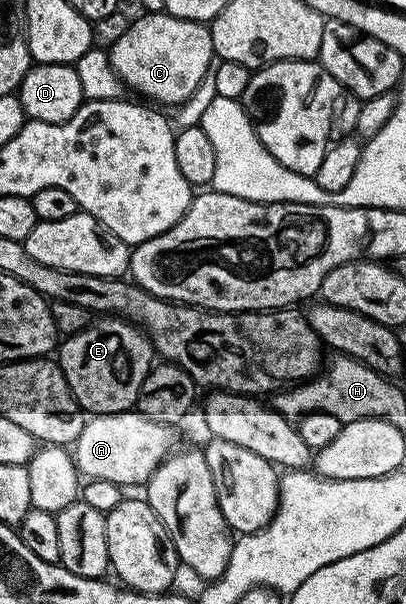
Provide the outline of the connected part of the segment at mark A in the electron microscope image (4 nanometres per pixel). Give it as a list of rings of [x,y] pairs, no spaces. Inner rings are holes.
[[[136,409],[95,415],[86,418],[83,433],[72,444],[71,454],[78,472],[86,480],[102,479],[128,489],[136,483],[148,483],[155,469],[174,450],[177,435],[173,431],[176,430],[170,424],[155,421]]]

